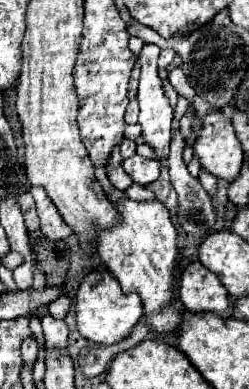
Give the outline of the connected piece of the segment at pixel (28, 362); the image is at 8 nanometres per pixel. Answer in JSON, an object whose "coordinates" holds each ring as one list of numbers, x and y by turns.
{"coordinates":[[27,338,21,346,21,356,23,356,23,364,25,366,33,366,35,358,37,358,37,344,33,338]]}

